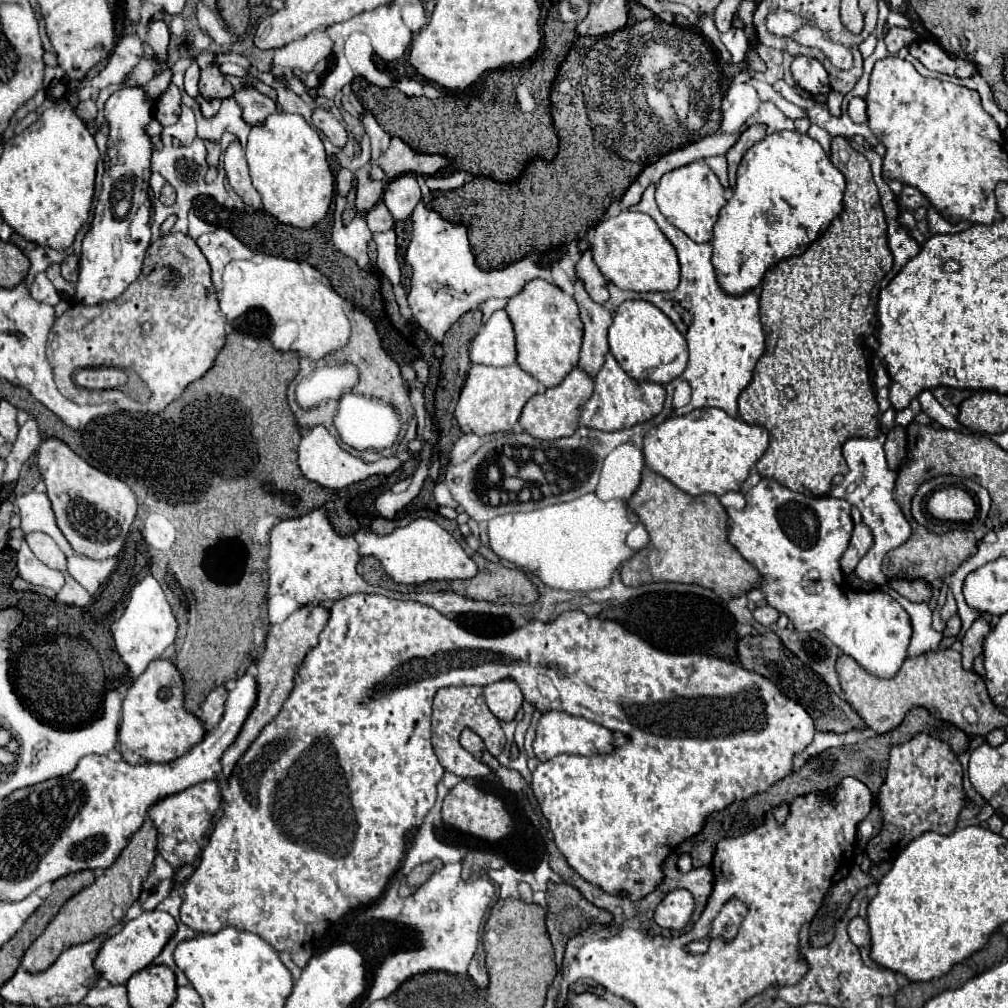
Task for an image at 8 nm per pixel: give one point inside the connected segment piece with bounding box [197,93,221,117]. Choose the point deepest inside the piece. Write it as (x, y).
(209, 107)

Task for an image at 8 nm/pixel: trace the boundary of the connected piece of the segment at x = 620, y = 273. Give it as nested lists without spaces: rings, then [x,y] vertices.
[[[623,209],[619,215],[599,223],[591,235],[591,251],[595,265],[603,277],[619,289],[629,291],[675,291],[679,285],[679,261],[675,247],[657,227],[657,223],[639,211]]]

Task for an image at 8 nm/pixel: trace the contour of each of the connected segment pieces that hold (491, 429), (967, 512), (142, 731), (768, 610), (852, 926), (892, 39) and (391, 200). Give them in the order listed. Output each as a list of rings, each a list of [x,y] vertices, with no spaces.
[[[517,363],[509,367],[489,367],[489,365],[471,365],[461,397],[455,407],[455,417],[463,433],[489,435],[497,431],[511,431],[517,423],[525,403],[538,393],[544,393],[546,387],[535,377],[527,375]]]
[[[961,487],[935,490],[927,498],[925,509],[937,520],[957,523],[969,523],[977,513],[973,497]]]
[[[155,659],[143,675],[129,687],[123,701],[123,721],[119,729],[121,755],[131,765],[169,763],[205,737],[203,723],[183,709],[183,679],[171,661]]]
[[[761,605],[761,607],[757,607],[755,611],[753,611],[753,617],[761,623],[761,625],[771,625],[771,623],[775,623],[777,619],[779,619],[779,611],[777,609],[773,609],[773,607],[769,607],[769,605]]]
[[[855,917],[855,919],[849,923],[849,937],[851,937],[851,941],[853,941],[857,947],[869,947],[871,935],[869,935],[869,925],[867,925],[867,921],[861,919],[861,917]]]
[[[893,27],[889,29],[889,33],[885,35],[885,45],[889,49],[891,55],[897,55],[897,51],[901,47],[911,45],[913,41],[917,41],[917,33],[913,29],[903,29],[903,27]]]
[[[401,175],[401,177],[393,179],[385,187],[385,195],[383,195],[383,203],[387,205],[387,209],[391,211],[395,221],[409,219],[411,213],[415,211],[415,205],[421,200],[419,183],[413,175]]]

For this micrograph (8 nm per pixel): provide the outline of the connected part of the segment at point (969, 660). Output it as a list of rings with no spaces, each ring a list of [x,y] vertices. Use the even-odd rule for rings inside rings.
[[[979,617],[973,623],[973,627],[965,633],[965,637],[961,641],[963,643],[961,655],[963,655],[963,667],[965,669],[971,669],[973,667],[973,659],[983,653],[983,641],[985,641],[985,637],[987,637],[989,631],[991,631],[989,621],[985,617]]]

